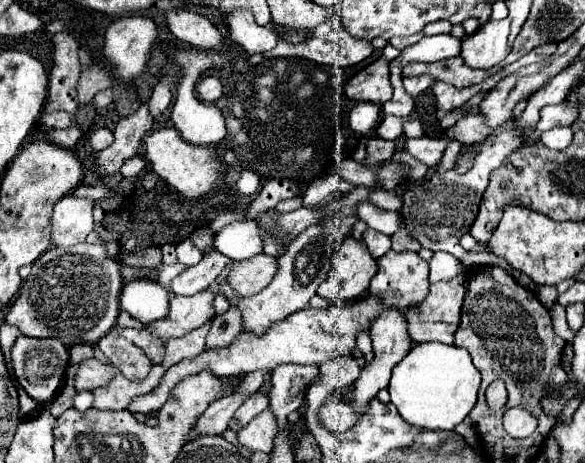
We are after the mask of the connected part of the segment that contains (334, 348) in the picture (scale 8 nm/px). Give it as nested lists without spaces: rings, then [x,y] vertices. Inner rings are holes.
[[[371,295],[365,299],[353,303],[353,305],[333,305],[331,309],[301,309],[293,315],[289,315],[283,321],[273,323],[263,335],[257,335],[253,331],[241,331],[227,347],[219,349],[205,349],[199,355],[185,359],[183,363],[177,363],[167,369],[163,375],[159,387],[139,399],[133,399],[133,403],[127,407],[131,413],[155,413],[159,411],[165,401],[171,397],[173,387],[189,377],[197,375],[203,369],[211,371],[219,379],[229,379],[233,375],[247,375],[257,369],[273,369],[283,363],[299,363],[299,365],[311,365],[311,363],[325,363],[331,357],[349,355],[355,347],[355,335],[359,329],[371,329],[373,319],[383,311],[379,301]]]

